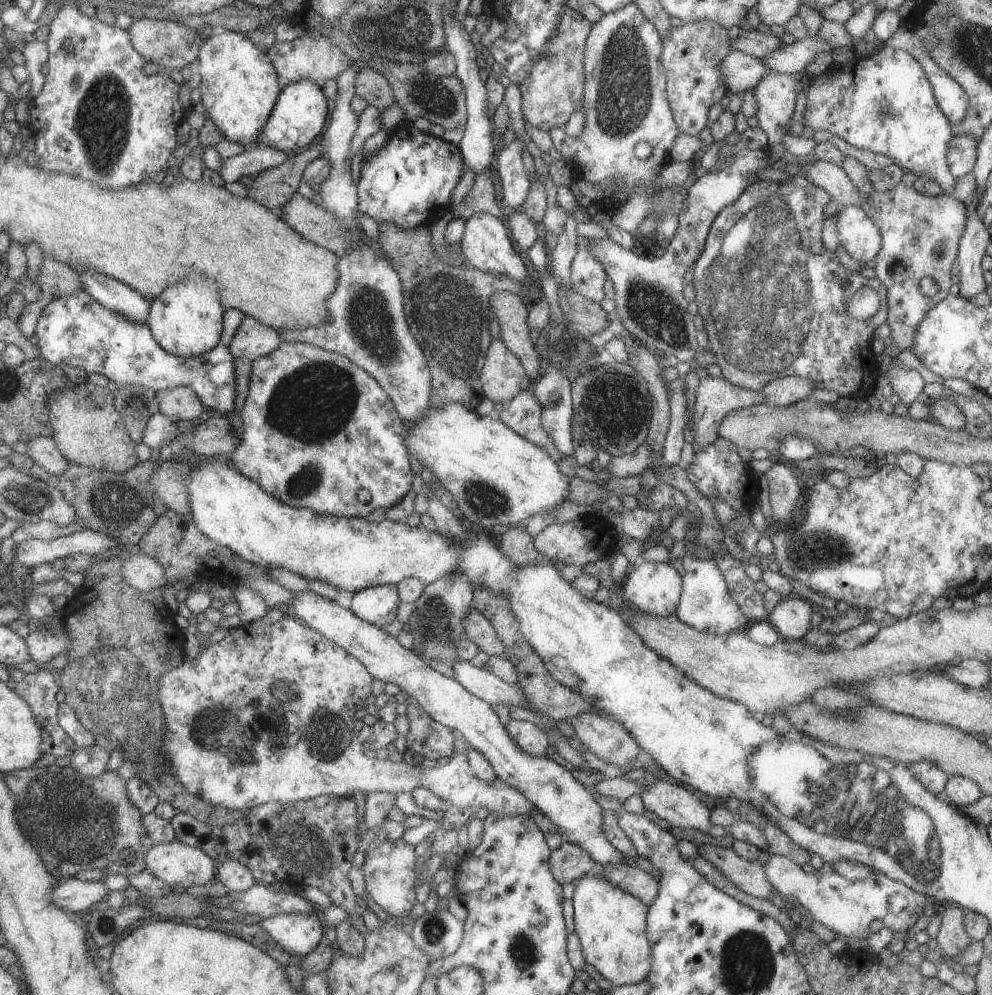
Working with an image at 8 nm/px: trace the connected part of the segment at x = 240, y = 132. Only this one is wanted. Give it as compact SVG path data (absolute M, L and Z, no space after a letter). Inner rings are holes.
M217 29L201 42L196 70L201 76L199 91L207 116L221 135L241 147L255 146L257 136L278 100L277 74L266 52L261 52L245 33Z

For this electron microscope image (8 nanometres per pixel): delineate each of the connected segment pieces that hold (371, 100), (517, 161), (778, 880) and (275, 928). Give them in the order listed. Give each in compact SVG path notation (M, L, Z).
M363 68L356 74L354 82L354 94L365 100L367 105L381 111L395 103L388 81L375 70Z
M524 136L515 138L497 154L497 174L503 192L501 200L515 211L525 204L530 188L530 181L521 161L522 151L525 150L523 139Z
M771 855L769 862L762 866L765 878L782 897L793 896L797 904L821 922L833 933L845 938L868 940L871 936L869 924L881 920L883 926L895 932L910 929L920 916L923 916L928 900L923 894L916 894L901 884L877 872L873 879L848 880L835 872L823 875L806 875L801 866L795 865L783 856Z
M314 912L275 914L261 920L259 925L287 954L293 956L305 957L310 954L320 944L319 941L324 934Z

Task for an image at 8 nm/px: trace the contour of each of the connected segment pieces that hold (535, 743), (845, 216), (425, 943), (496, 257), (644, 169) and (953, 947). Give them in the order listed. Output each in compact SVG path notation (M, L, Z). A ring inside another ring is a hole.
M509 720L504 724L509 738L519 746L519 750L531 754L531 756L546 756L549 748L547 734L531 722Z
M843 205L835 217L837 244L857 262L872 261L879 252L881 236L865 210L855 205Z
M442 906L412 921L410 934L415 946L433 961L457 950L463 938L463 922Z
M483 213L475 214L464 222L465 230L463 230L463 238L461 238L458 248L465 256L468 266L477 269L479 273L503 274L505 278L515 280L519 286L524 282L527 282L528 285L531 284L521 256L511 247L511 240L509 240L509 236L506 236L506 226L501 219Z
M632 1L615 12L603 14L598 22L592 24L583 52L584 82L581 101L585 116L583 132L579 137L571 138L564 133L563 128L551 128L548 131L553 147L572 169L572 180L583 180L593 186L600 186L599 191L604 194L604 198L596 203L600 210L606 212L619 210L633 194L635 184L655 182L661 168L671 162L671 144L675 142L675 136L680 131L673 122L666 98L665 75L659 62L661 50L661 39L655 26L643 16ZM639 142L646 142L651 147L651 154L645 160L639 160L633 153L635 144Z
M956 904L943 905L938 907L941 916L941 926L935 940L937 949L942 958L963 952L972 943L969 936L965 934L963 918L965 910Z

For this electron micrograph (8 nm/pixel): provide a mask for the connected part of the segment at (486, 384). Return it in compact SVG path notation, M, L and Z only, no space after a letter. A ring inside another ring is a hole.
M500 338L490 341L479 382L485 399L504 405L532 385L521 362L507 350Z

